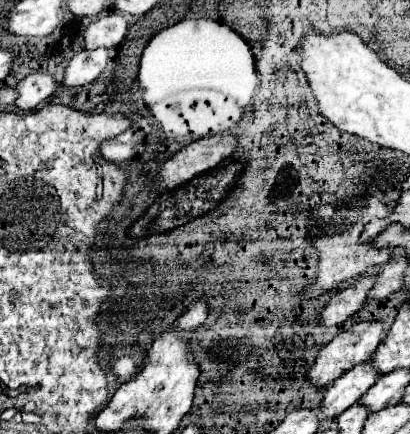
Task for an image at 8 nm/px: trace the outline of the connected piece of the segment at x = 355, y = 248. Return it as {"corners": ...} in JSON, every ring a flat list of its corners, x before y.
{"corners":[[360,211,360,219,356,219,356,223,352,223,352,227,348,227,346,231,338,231,336,235,328,235,328,239,316,239,314,245,318,249,318,257,320,257,318,275,316,275,316,281,304,289,304,297,316,297,322,291,338,289,340,283,352,281,352,277,358,277,368,267,390,261,393,248,386,247,380,251,374,247,372,241,361,242,360,236,364,231,364,225,366,225,366,211]]}

